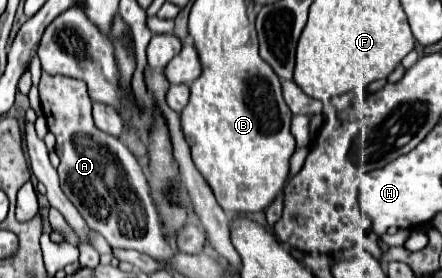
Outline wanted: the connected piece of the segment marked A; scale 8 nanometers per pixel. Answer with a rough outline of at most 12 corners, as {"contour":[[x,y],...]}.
{"contour":[[43,72],[61,190],[111,248],[171,258],[145,172]]}

